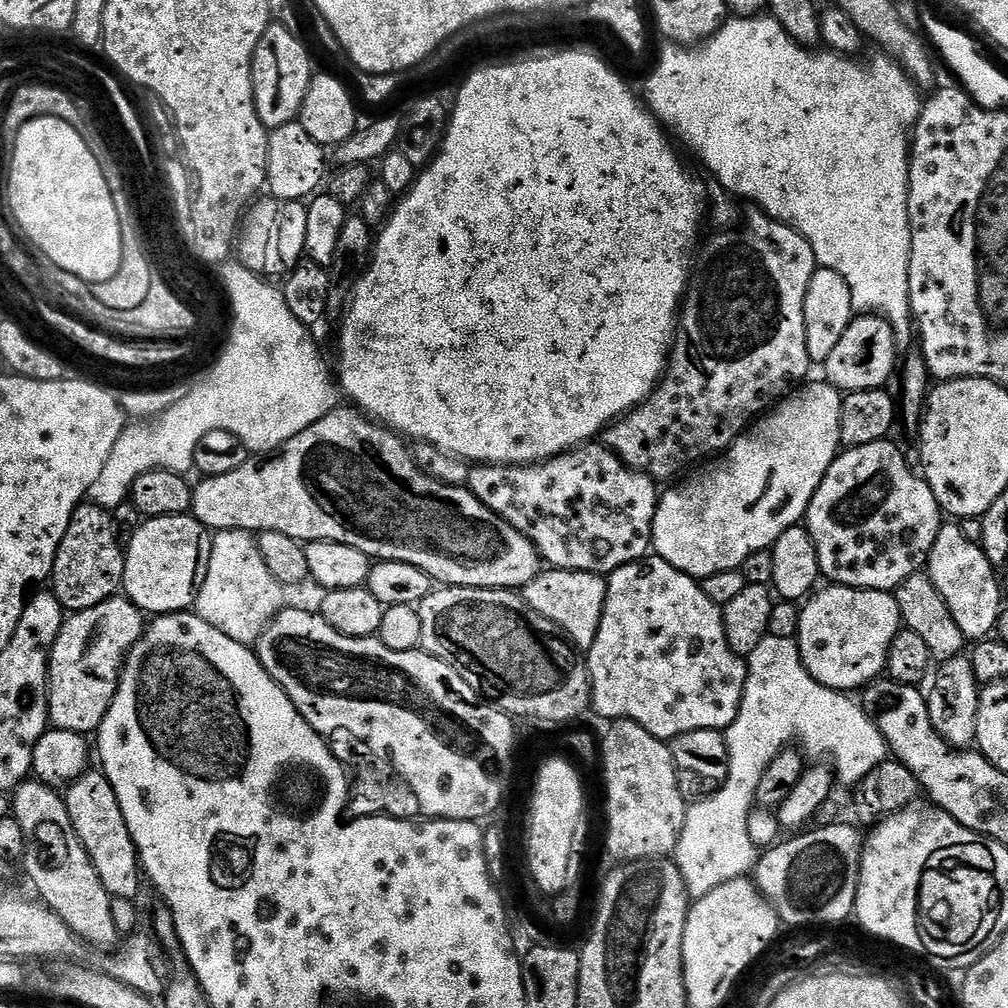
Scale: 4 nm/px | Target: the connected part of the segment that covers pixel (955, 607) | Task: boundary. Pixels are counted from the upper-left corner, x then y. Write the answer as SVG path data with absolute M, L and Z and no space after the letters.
M946 522L941 525L928 555L926 575L946 602L951 617L967 641L979 642L995 631L1002 611L1000 586L995 572L995 565L986 558L979 543L966 539L957 523Z

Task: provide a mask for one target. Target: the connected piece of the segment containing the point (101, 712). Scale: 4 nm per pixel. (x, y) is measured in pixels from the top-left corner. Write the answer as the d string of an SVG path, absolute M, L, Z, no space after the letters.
M123 594L98 602L98 606L73 612L65 619L48 653L48 718L53 729L81 734L99 729L120 684L124 657L145 631L145 617Z

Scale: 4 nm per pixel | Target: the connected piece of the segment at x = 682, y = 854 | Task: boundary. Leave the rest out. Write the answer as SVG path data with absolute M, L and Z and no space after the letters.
M770 635L762 638L762 642L758 642L758 647L747 656L746 663L748 677L740 709L732 725L726 729L728 777L715 794L687 805L682 834L676 843L674 863L686 882L689 897L692 898L705 896L710 894L710 890L714 890L726 882L741 879L742 872L736 869L736 864L740 864L744 860L740 840L742 844L745 820L754 808L758 782L761 780L766 766L770 766L770 762L779 752L797 744L799 751L805 757L817 756L817 761L830 762L835 779L839 783L841 780L842 783L849 784L849 786L857 785L890 756L888 744L882 738L878 726L874 726L874 722L868 717L868 713L864 711L863 707L857 701L855 704L852 698L846 698L845 693L822 686L806 670L800 657L800 646L795 639L776 638Z

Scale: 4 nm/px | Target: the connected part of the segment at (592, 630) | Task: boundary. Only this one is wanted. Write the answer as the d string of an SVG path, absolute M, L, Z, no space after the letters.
M553 568L535 576L522 589L522 595L535 612L554 622L554 626L558 626L581 653L587 654L590 646L594 646L594 638L598 638L598 626L602 622L602 610L606 606L607 589L608 581L601 573Z

